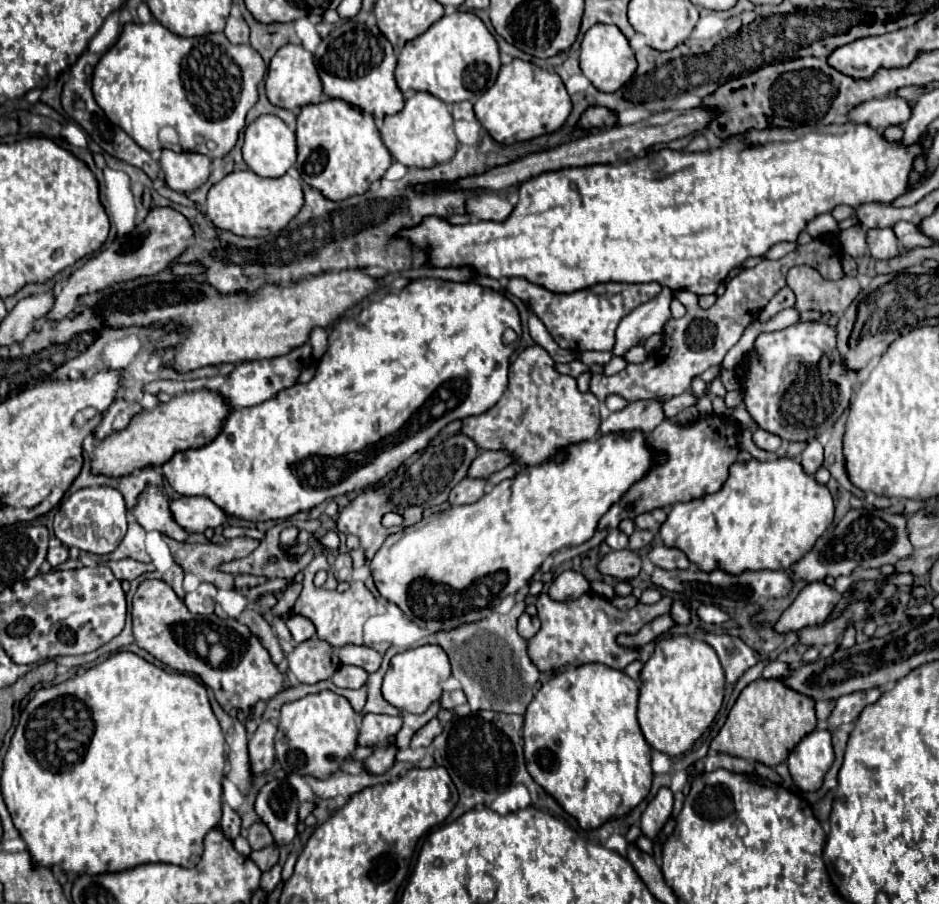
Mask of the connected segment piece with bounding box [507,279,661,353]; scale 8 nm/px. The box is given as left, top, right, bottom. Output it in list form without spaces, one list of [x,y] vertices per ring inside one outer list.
[[[509,279],[509,293],[531,305],[531,311],[543,321],[559,347],[571,351],[611,351],[615,345],[615,329],[619,321],[641,303],[655,299],[661,291],[659,283],[597,283],[573,293],[551,293],[525,279]]]

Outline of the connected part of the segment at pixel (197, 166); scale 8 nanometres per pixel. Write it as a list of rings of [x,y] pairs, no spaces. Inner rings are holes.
[[[163,149],[159,163],[165,175],[165,183],[173,191],[181,193],[199,189],[207,181],[211,171],[211,159],[201,153],[175,153]]]

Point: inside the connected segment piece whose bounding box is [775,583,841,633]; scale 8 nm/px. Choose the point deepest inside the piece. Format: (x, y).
(815, 603)

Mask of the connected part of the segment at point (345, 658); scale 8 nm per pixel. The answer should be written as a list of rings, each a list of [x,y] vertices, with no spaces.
[[[349,645],[349,647],[341,647],[337,651],[339,659],[343,665],[357,665],[363,667],[367,673],[373,673],[379,669],[381,665],[381,655],[365,645]]]

